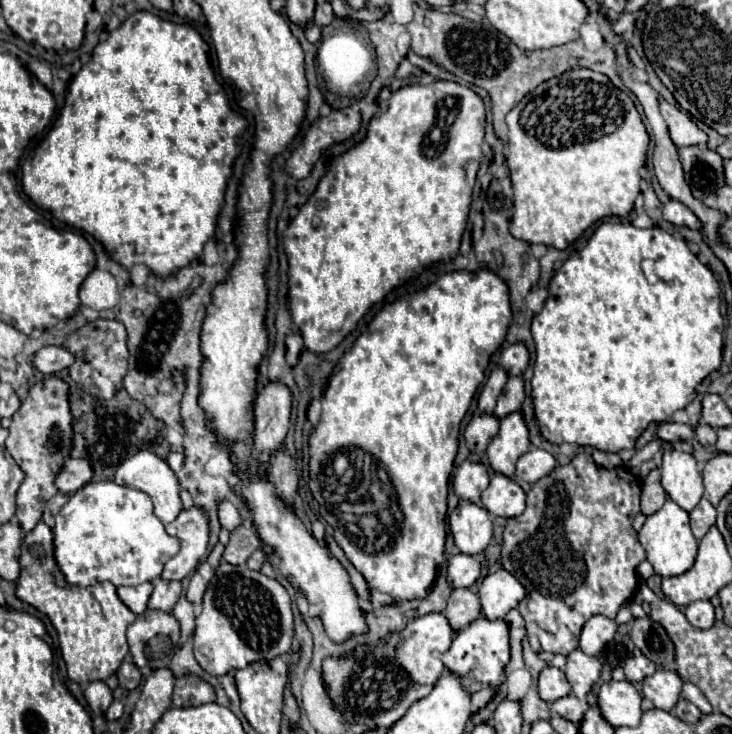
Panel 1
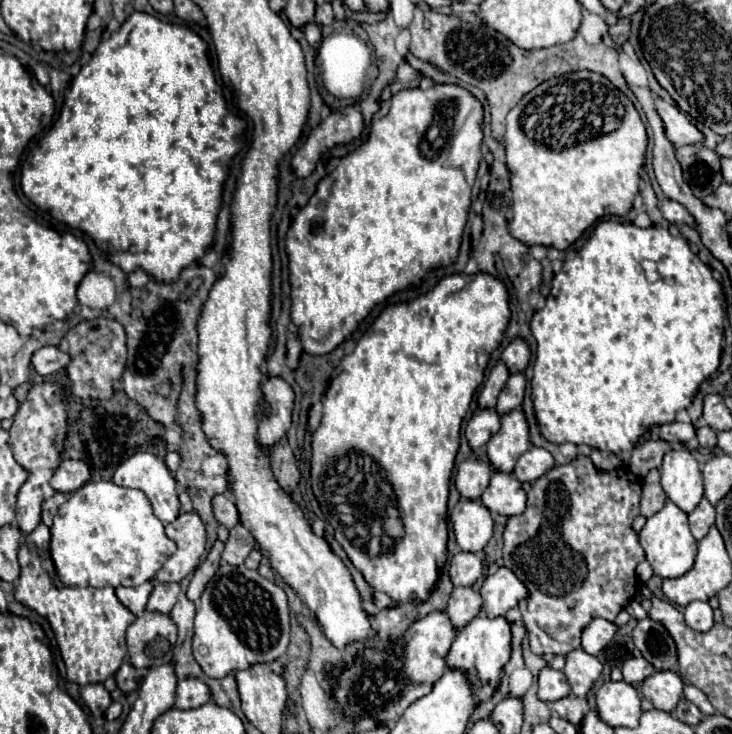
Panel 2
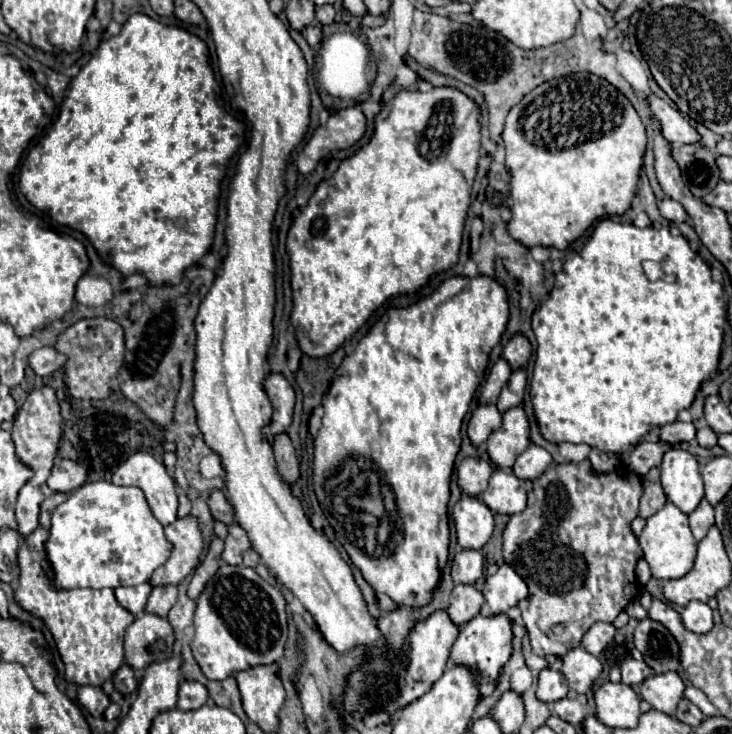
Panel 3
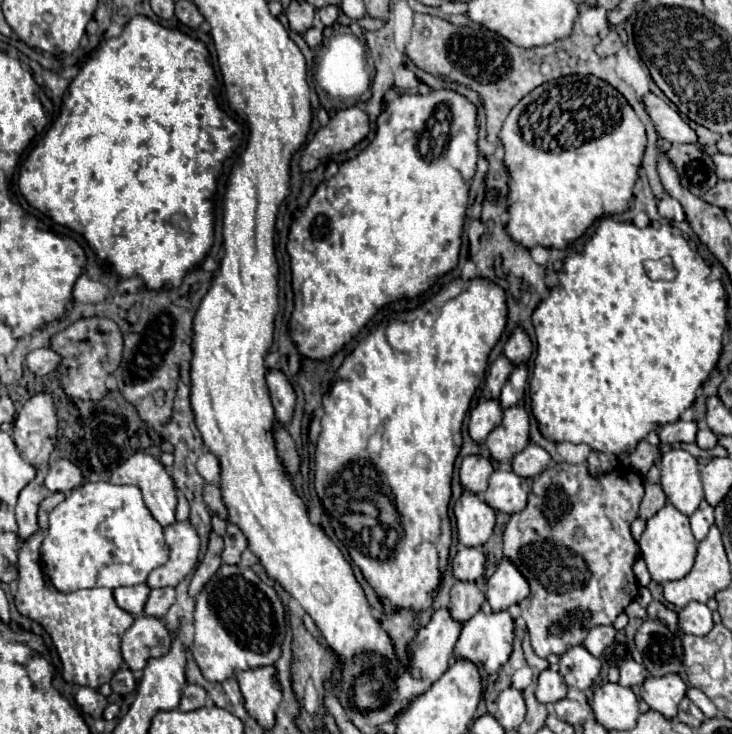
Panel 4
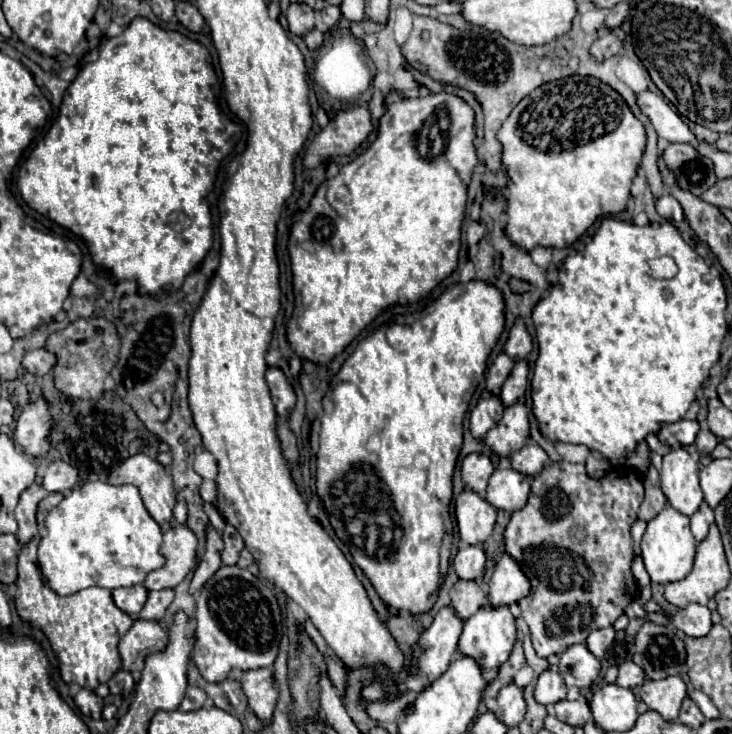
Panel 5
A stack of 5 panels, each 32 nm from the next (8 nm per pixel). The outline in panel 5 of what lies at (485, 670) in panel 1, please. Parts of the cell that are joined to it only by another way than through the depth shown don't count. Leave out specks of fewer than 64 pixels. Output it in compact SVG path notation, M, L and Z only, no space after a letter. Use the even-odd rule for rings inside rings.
M482 606L472 618L464 622L464 630L458 640L458 652L462 656L474 658L482 670L494 670L508 660L514 640L516 640L516 624L514 624L514 616L510 614L510 610L506 606L502 608Z

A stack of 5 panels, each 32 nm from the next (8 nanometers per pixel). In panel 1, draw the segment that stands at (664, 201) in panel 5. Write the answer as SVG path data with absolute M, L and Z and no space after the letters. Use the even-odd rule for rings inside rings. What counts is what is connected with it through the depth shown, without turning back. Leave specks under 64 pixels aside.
M670 200L668 204L664 204L662 212L664 212L664 220L668 220L674 226L686 226L690 230L702 230L702 226L704 226L698 220L698 216L678 200Z

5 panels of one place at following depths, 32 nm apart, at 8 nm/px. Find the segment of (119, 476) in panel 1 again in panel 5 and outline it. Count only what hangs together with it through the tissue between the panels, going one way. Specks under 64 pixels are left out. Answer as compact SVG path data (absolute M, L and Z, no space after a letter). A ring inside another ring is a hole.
M138 452L120 464L108 478L110 484L134 484L144 500L146 510L158 524L166 524L172 520L172 510L176 504L176 492L172 486L170 474L164 466Z

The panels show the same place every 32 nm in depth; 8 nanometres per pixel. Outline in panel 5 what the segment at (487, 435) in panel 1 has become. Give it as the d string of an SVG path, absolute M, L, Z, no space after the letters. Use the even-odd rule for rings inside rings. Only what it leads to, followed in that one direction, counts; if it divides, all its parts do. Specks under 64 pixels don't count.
M498 396L482 398L470 414L470 432L472 432L472 436L476 440L484 440L488 430L492 430L500 422L500 412L504 412L504 406L502 406Z

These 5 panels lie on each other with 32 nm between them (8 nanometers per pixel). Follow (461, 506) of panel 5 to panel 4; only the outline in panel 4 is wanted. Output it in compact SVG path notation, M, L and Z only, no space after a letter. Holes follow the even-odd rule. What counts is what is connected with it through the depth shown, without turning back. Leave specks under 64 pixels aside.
M462 492L460 500L454 504L454 518L460 544L478 548L492 536L496 512L480 496Z

